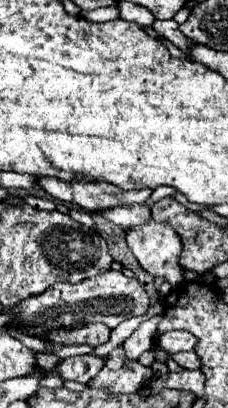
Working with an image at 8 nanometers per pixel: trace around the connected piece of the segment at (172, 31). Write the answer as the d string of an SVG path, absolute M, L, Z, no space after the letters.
M155 20L153 24L151 24L151 28L159 34L159 36L163 36L163 38L167 38L173 46L177 46L187 58L191 58L189 56L189 40L185 38L185 36L181 36L181 30L179 30L179 24L175 22L175 20L163 20L163 22L159 22L159 20Z

